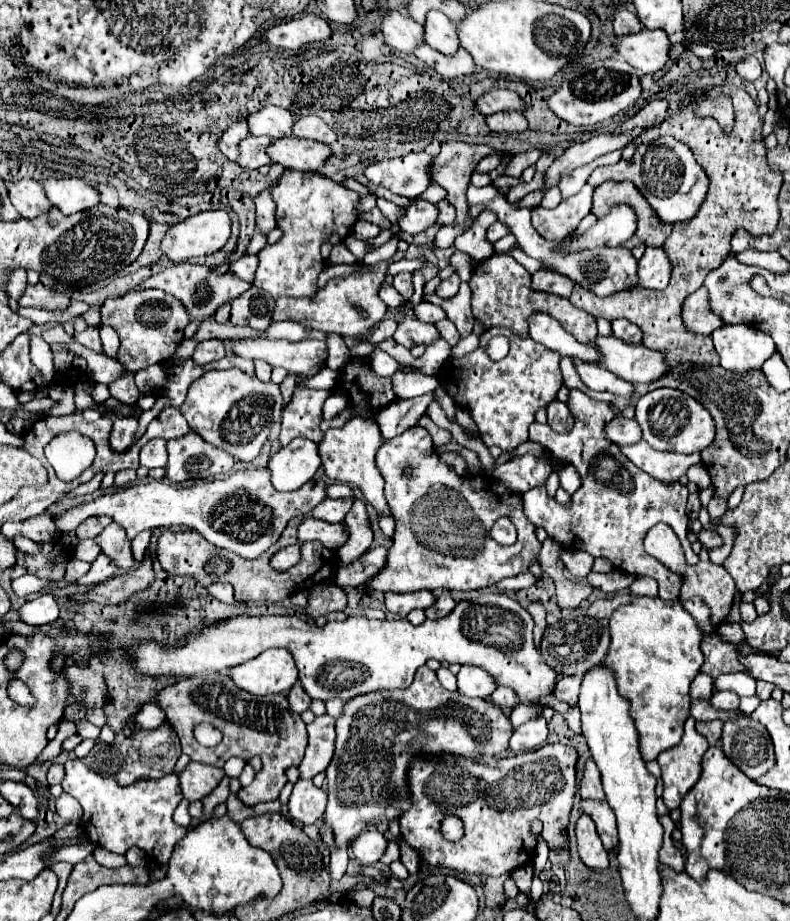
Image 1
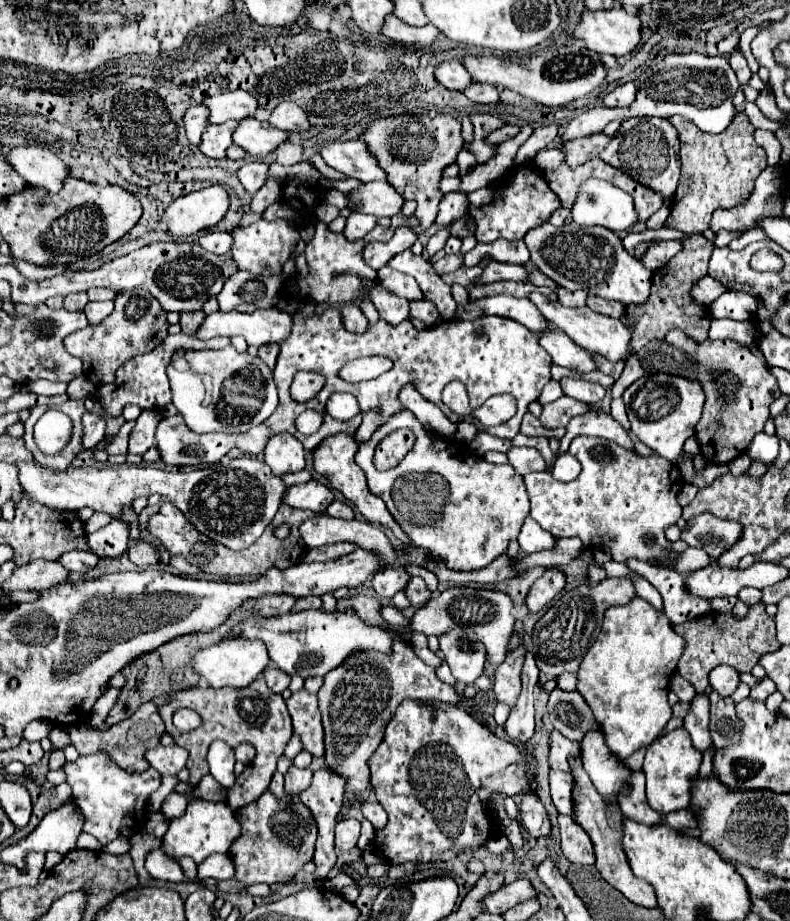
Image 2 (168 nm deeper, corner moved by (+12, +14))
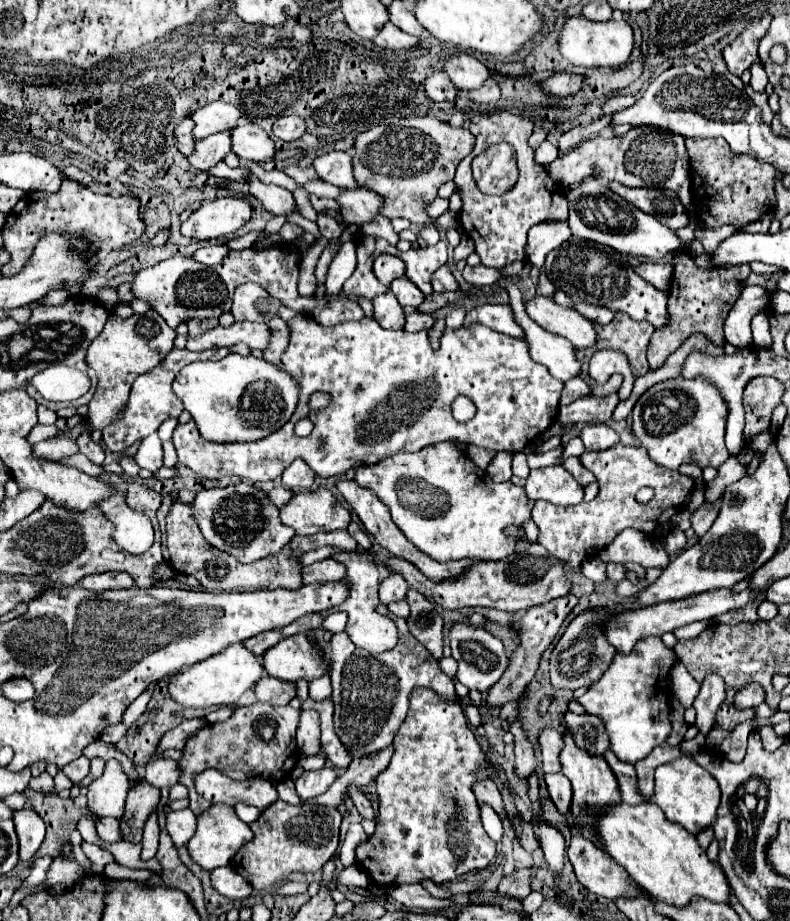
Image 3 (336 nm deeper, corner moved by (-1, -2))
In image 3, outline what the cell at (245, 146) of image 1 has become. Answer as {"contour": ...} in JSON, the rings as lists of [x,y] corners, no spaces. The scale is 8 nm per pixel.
{"contour":[[[220,132],[220,134],[212,134],[204,140],[196,140],[194,144],[194,152],[188,156],[190,166],[198,168],[198,170],[208,170],[214,164],[222,162],[224,156],[230,152],[230,136],[228,132]]]}

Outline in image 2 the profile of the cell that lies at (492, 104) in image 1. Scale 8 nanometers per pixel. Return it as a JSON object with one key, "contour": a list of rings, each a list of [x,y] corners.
{"contour":[[[449,60],[449,62],[439,64],[435,68],[435,78],[445,88],[459,90],[459,92],[463,92],[465,88],[469,88],[475,82],[473,76],[467,72],[467,68],[463,68],[463,64],[459,60]]]}

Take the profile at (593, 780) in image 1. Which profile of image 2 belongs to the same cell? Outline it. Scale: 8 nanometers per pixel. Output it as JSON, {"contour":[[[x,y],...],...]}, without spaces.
{"contour":[[[553,730],[551,734],[551,770],[561,770],[561,772],[571,772],[569,758],[571,756],[581,756],[581,746],[575,744],[573,740],[567,740],[561,732]]]}

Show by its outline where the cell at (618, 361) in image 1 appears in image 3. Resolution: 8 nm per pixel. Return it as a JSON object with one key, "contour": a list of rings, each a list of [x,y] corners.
{"contour":[[[534,296],[526,302],[526,314],[544,330],[568,338],[576,348],[588,348],[596,342],[592,322],[572,308],[558,306],[552,298]]]}

